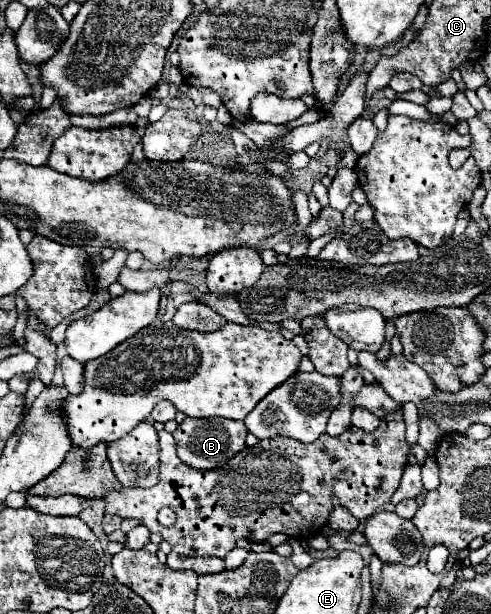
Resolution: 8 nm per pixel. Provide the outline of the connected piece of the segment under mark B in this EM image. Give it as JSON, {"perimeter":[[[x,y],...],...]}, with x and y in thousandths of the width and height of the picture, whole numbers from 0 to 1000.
{"perimeter":[[[377,679],[377,686],[360,695],[352,712],[360,721],[360,741],[377,757],[405,767],[426,767],[426,764],[446,764],[462,757],[462,751],[475,748],[499,728],[503,699],[493,684],[450,679],[426,679],[426,682]]]}

